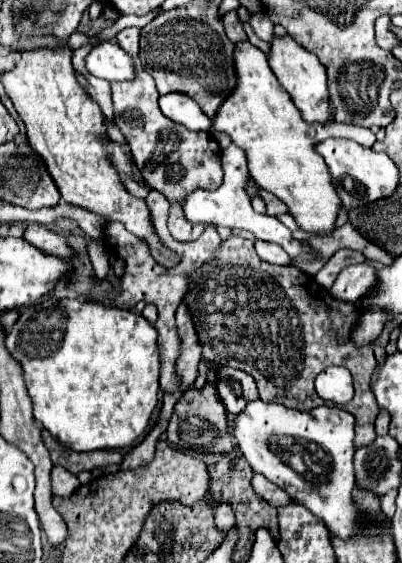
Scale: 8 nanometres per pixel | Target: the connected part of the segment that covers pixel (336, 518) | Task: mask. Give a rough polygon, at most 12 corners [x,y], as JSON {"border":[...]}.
{"border":[[255,399],[231,419],[251,469],[331,533],[357,531],[353,415]]}

